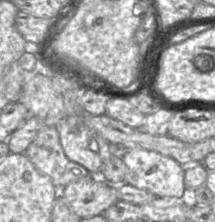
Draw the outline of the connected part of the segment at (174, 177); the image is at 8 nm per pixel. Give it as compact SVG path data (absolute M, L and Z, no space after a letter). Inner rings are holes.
M129 149L123 156L126 164L126 183L152 192L156 197L186 198L185 167L170 157L147 149Z

